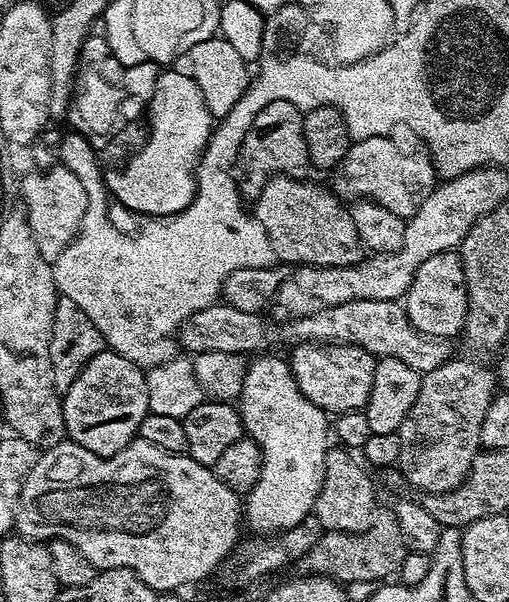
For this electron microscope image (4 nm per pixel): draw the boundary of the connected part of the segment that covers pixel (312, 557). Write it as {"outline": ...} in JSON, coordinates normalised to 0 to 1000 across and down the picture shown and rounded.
{"outline":[[[745,842],[735,852],[723,880],[713,884],[644,884],[589,927],[582,944],[587,952],[605,957],[640,957],[662,963],[674,973],[686,970],[741,972],[780,958],[786,940],[794,934],[802,912],[794,900],[794,885],[786,882],[786,867],[778,867],[772,842]]]}

